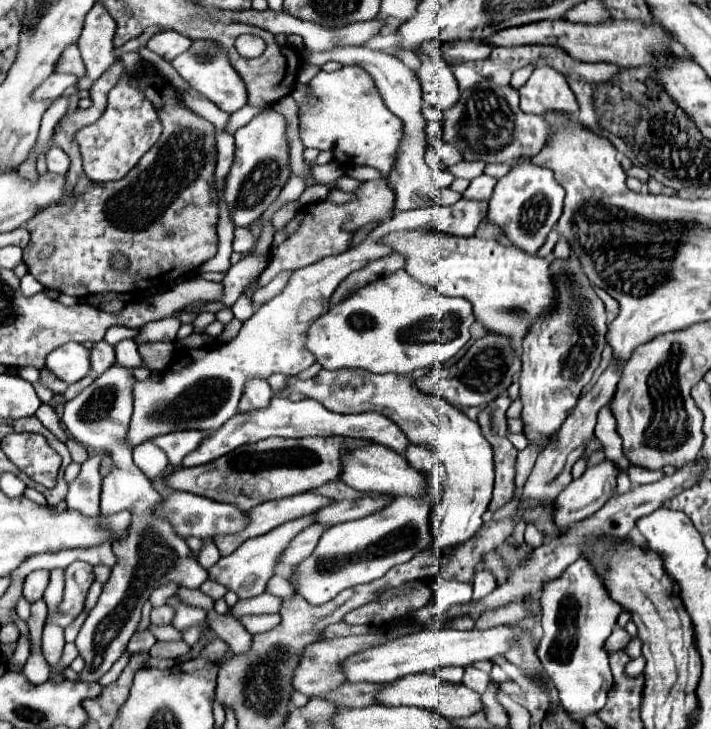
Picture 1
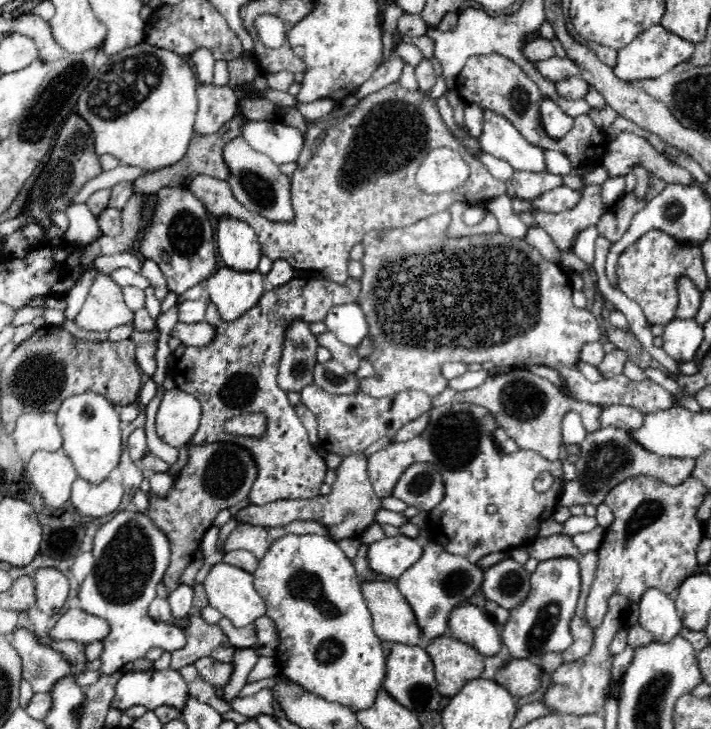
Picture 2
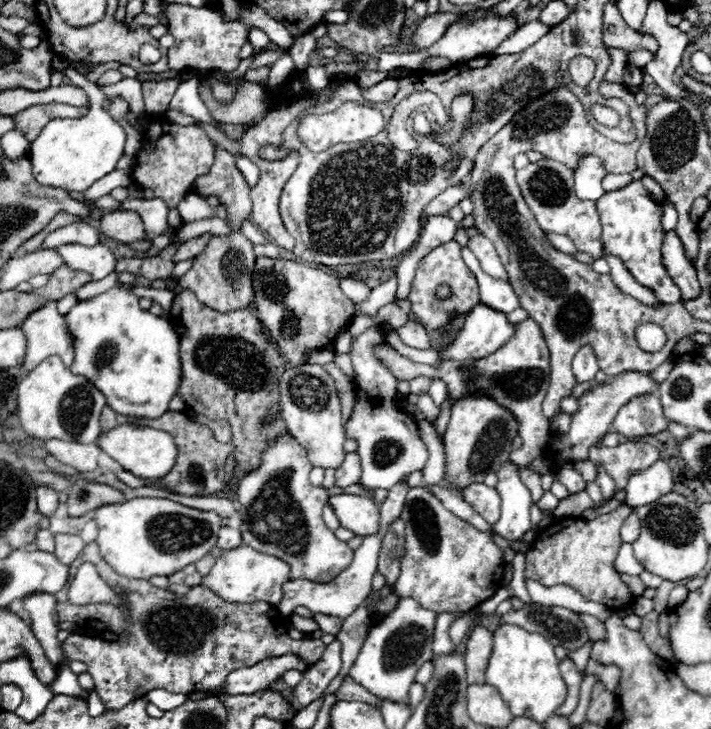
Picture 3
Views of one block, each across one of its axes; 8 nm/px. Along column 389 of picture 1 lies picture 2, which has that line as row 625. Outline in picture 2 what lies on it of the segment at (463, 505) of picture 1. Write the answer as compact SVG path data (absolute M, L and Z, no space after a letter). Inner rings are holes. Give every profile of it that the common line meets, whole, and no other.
M362 582L360 584L368 610L372 614L374 632L386 642L418 646L422 632L406 598L392 582Z

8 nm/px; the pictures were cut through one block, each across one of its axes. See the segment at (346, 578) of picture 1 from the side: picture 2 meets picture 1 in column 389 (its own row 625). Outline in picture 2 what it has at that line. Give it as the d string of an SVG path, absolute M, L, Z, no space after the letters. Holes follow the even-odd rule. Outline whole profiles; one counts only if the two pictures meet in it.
M550 558L542 560L536 568L536 572L530 578L530 596L514 610L510 610L508 624L502 628L502 642L510 650L510 656L514 658L532 658L532 656L542 656L548 652L564 652L566 648L572 646L572 632L570 632L570 620L574 618L578 596L580 596L580 564L576 558Z

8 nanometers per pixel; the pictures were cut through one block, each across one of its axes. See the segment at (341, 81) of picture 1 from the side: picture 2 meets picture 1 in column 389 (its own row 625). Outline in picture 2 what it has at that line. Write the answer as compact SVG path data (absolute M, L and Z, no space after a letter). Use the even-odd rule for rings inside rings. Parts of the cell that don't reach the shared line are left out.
M136 510L118 512L94 536L94 570L80 584L78 600L84 612L106 618L110 624L108 636L102 638L104 650L100 656L102 672L112 674L126 662L144 658L150 648L174 652L186 644L184 632L168 622L156 622L148 616L148 606L156 598L156 584L170 564L170 542L154 522Z

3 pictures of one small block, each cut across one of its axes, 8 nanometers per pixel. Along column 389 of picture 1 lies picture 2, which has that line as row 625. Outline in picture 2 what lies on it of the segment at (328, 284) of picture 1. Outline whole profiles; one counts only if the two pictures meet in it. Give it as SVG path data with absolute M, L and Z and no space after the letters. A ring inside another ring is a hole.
M222 618L218 622L218 626L224 630L224 634L228 636L228 642L234 648L250 648L250 646L256 644L256 628L254 628L254 624L248 624L246 628L234 628L230 624L230 620Z

